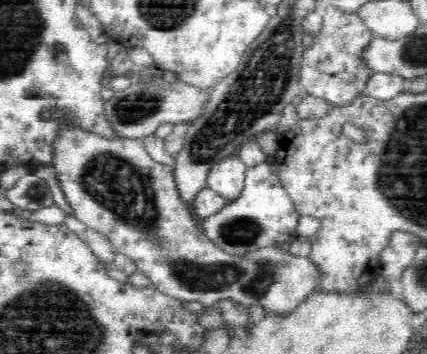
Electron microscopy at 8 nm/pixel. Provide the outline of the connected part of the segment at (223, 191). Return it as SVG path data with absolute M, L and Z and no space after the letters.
M227 156L212 164L207 175L207 187L226 203L235 201L244 189L246 168L240 158Z

